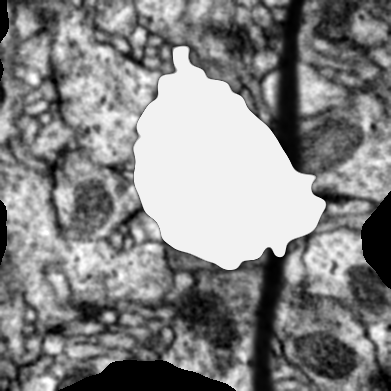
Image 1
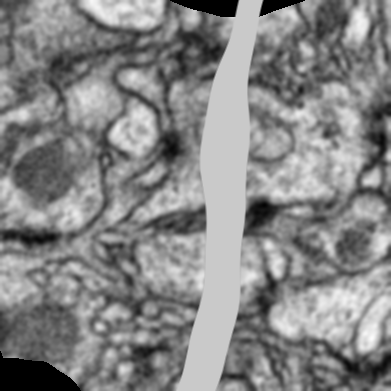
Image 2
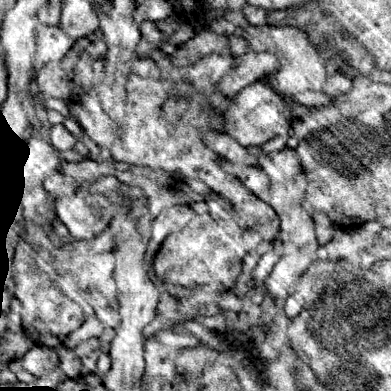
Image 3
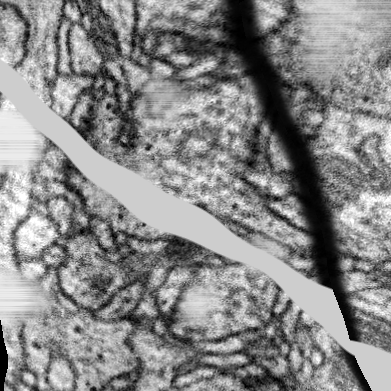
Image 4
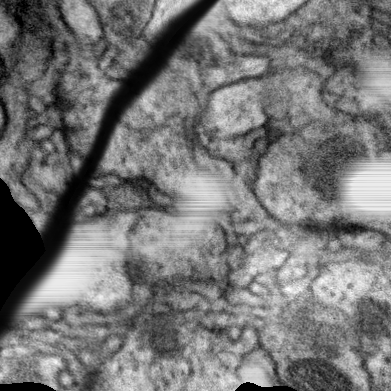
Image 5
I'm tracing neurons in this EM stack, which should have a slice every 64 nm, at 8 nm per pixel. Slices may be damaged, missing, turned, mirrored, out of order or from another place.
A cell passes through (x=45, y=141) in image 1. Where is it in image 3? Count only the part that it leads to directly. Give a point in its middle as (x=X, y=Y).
(x=29, y=170)

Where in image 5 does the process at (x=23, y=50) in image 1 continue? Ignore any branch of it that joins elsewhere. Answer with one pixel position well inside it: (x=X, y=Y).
(x=43, y=88)

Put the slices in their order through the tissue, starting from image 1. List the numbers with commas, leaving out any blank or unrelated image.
1, 5, 2, 4, 3

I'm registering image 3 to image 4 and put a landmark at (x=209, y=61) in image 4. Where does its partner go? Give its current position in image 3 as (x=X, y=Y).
(x=183, y=34)

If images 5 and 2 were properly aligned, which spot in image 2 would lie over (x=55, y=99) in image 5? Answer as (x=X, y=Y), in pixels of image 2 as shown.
(x=389, y=108)

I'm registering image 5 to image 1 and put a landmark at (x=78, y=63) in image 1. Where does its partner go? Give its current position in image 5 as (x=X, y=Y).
(x=87, y=95)

